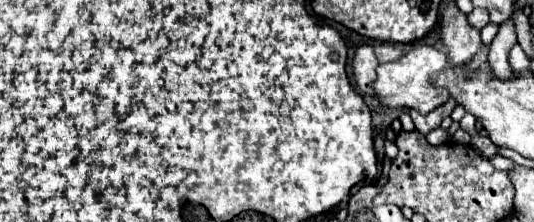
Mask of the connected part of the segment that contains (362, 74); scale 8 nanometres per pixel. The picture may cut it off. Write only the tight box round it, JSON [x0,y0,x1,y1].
[354,45,378,97]

